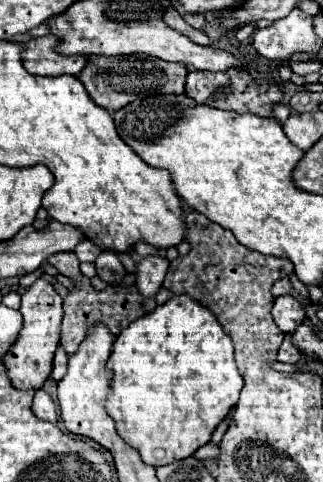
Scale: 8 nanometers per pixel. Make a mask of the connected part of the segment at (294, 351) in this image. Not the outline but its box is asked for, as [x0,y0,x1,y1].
[278,334,302,364]

